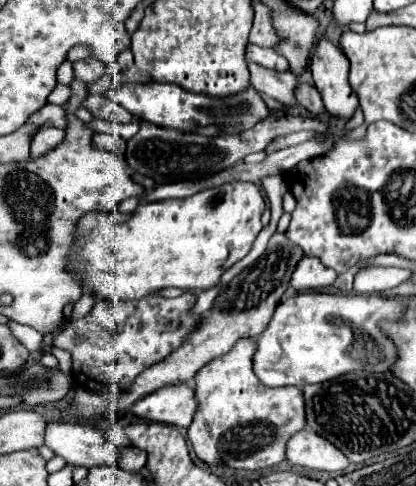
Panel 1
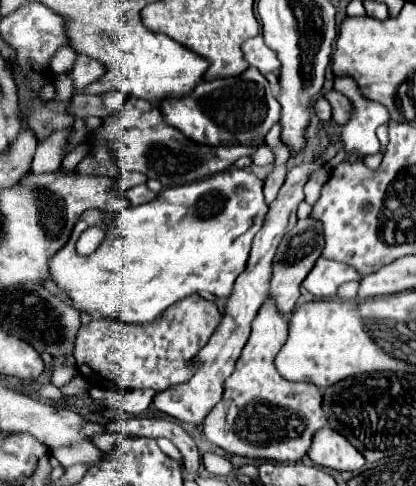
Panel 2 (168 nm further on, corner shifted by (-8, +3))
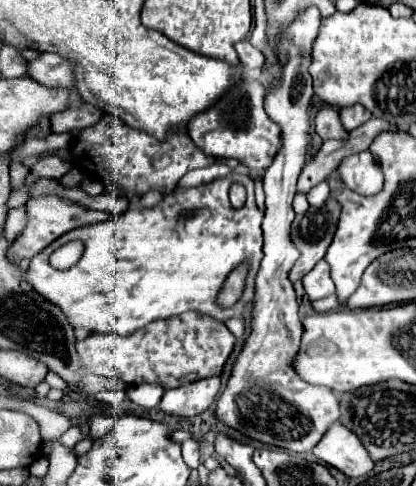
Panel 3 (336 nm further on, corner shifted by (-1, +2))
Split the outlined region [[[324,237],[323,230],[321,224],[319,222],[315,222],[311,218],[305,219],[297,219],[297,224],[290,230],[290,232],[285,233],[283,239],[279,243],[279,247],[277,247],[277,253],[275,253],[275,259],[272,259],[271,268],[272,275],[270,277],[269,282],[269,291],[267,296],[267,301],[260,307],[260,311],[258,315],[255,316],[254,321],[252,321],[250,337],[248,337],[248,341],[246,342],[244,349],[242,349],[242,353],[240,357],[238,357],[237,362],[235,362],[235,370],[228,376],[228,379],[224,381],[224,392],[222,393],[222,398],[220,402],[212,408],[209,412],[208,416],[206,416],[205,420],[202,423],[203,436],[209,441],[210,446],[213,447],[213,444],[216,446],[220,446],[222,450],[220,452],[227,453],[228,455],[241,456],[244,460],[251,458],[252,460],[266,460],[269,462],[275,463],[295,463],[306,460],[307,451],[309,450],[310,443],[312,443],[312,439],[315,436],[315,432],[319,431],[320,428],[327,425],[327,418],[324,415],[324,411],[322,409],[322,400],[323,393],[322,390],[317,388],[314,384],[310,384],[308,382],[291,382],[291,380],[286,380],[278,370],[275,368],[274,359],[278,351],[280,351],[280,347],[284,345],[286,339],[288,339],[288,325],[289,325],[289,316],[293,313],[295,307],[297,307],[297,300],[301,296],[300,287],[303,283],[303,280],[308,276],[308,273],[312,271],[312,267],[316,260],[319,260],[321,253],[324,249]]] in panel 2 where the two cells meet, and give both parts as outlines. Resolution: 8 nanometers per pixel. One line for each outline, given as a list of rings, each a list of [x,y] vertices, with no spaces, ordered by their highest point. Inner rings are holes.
[[[311,218],[297,219],[297,224],[285,233],[277,247],[275,259],[272,259],[272,275],[269,282],[267,299],[273,301],[281,316],[289,317],[297,307],[297,300],[301,296],[300,287],[303,280],[312,271],[316,260],[319,260],[324,249],[324,237],[321,224]]]
[[[269,299],[260,307],[258,315],[252,321],[250,337],[235,362],[235,370],[224,381],[222,398],[202,423],[203,436],[210,446],[220,446],[220,452],[241,456],[244,460],[251,458],[275,463],[301,462],[306,460],[315,432],[327,425],[327,418],[322,409],[322,390],[308,382],[286,380],[275,368],[275,356],[288,339],[288,325],[289,317],[281,316],[273,301]]]

